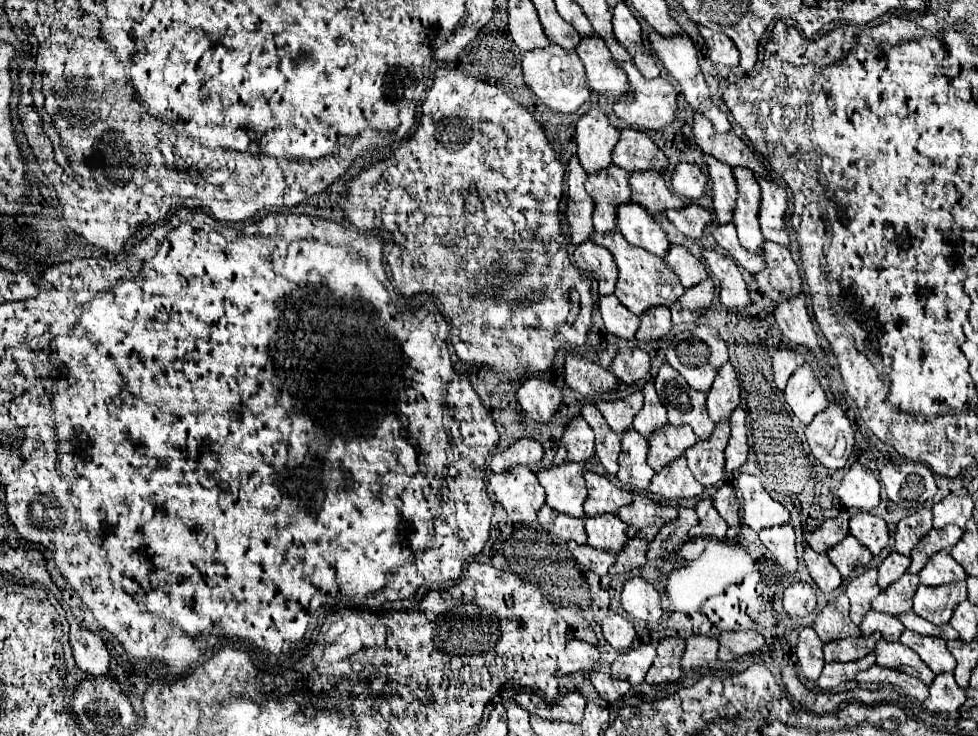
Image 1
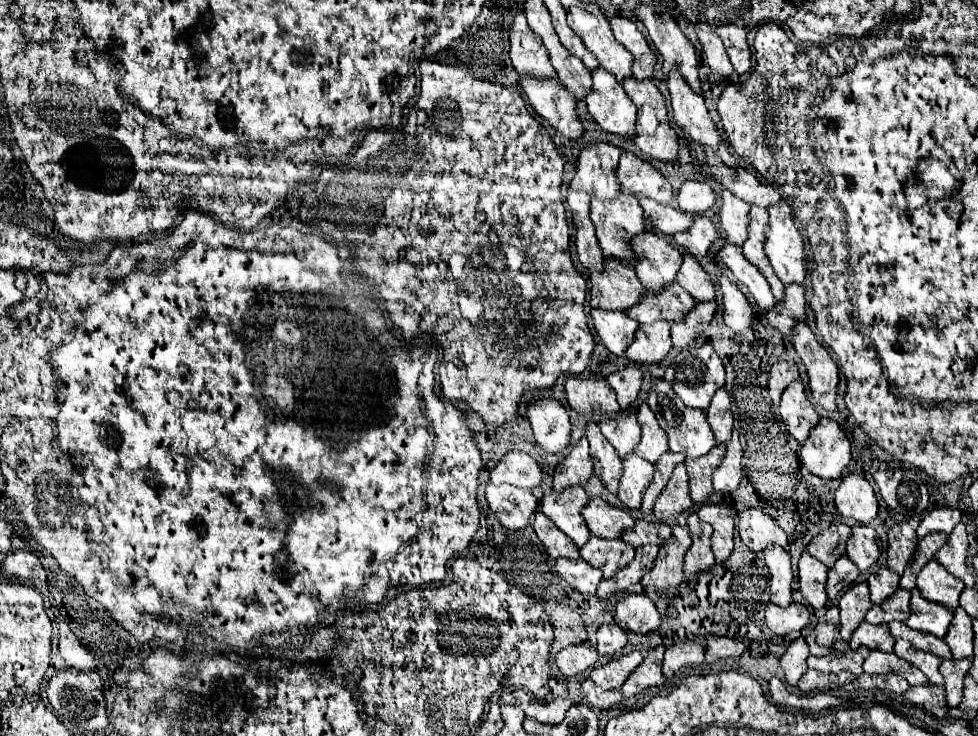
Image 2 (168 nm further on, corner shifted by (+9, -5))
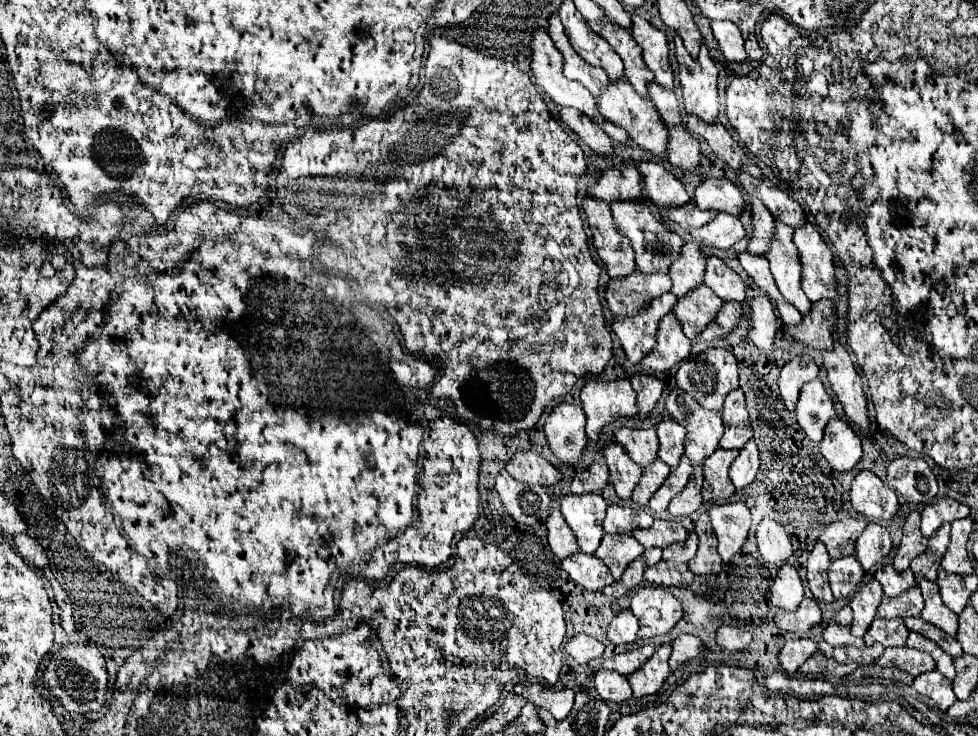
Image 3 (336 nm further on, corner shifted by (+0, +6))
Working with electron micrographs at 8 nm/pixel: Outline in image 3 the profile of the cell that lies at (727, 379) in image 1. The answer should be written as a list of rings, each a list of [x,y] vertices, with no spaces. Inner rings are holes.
[[[735,389],[727,395],[723,405],[723,425],[725,433],[719,441],[721,449],[743,449],[745,443],[753,437],[751,427],[747,427],[747,409],[741,389]]]

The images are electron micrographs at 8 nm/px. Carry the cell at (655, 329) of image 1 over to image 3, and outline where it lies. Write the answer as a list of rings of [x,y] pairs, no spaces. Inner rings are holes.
[[[667,313],[661,319],[657,345],[641,361],[641,365],[657,373],[665,373],[665,371],[671,371],[677,363],[685,361],[689,355],[691,355],[691,341],[683,335],[681,323],[677,323],[677,317],[673,313]]]

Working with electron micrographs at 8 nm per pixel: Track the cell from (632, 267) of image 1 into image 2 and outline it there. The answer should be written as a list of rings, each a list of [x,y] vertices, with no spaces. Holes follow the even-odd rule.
[[[670,284],[664,292],[644,292],[640,304],[626,308],[626,316],[636,318],[640,324],[654,324],[658,320],[678,322],[694,306],[694,298],[680,286]]]

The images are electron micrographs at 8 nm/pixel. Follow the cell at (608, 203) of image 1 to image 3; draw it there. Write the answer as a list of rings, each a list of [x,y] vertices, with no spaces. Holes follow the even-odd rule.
[[[619,201],[611,205],[613,211],[613,219],[617,229],[629,237],[633,249],[635,249],[635,259],[637,259],[637,267],[641,273],[667,273],[669,265],[673,265],[673,261],[679,257],[685,241],[677,235],[671,233],[667,229],[665,223],[661,223],[659,217],[655,217],[651,213],[651,209],[645,205],[645,201]]]

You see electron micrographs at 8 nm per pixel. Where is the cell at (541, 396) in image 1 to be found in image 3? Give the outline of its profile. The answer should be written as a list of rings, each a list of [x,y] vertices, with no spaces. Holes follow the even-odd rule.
[[[571,403],[555,407],[545,423],[545,435],[551,453],[561,461],[561,465],[579,465],[587,447],[583,409]]]

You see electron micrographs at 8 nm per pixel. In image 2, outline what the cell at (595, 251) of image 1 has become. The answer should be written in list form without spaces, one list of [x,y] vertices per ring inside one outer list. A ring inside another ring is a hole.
[[[606,258],[606,266],[604,272],[588,272],[588,282],[590,282],[590,304],[594,308],[602,308],[602,310],[624,310],[630,308],[632,304],[638,302],[638,298],[644,294],[644,286],[640,284],[640,280],[636,278],[634,270],[618,260]]]

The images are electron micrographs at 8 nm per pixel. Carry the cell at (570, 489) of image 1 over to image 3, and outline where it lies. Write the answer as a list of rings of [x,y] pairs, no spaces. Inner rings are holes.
[[[599,493],[589,495],[565,495],[561,501],[561,513],[567,525],[573,529],[583,553],[595,553],[603,537],[603,519],[607,503]]]

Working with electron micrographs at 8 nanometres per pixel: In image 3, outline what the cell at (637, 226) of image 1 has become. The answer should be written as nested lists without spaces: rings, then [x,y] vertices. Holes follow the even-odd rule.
[[[687,243],[681,251],[681,257],[671,265],[669,275],[673,279],[673,293],[677,297],[689,295],[693,289],[703,285],[705,275],[705,255],[697,245]]]

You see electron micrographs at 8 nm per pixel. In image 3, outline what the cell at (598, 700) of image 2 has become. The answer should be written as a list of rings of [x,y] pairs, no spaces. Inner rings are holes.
[[[603,669],[597,671],[595,689],[601,695],[601,699],[613,701],[613,703],[621,703],[631,697],[631,685],[627,683],[627,679],[613,671],[603,671]]]

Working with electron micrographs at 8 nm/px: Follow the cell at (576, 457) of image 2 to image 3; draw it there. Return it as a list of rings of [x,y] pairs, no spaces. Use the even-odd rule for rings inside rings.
[[[599,453],[595,463],[591,463],[589,469],[575,473],[575,477],[571,481],[571,493],[575,493],[575,495],[601,493],[607,483],[609,483],[609,469],[605,465],[603,455]]]

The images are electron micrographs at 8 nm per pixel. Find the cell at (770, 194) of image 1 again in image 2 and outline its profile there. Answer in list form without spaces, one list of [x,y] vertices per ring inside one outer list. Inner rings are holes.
[[[780,200],[768,206],[768,236],[764,252],[784,284],[804,284],[806,254],[804,240],[790,216],[790,206]]]

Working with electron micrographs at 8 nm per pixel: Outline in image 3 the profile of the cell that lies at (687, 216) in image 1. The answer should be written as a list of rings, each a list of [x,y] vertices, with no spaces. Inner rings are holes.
[[[719,213],[707,225],[691,231],[691,237],[697,243],[703,243],[707,247],[717,247],[717,249],[731,249],[745,235],[747,233],[745,233],[739,217],[733,217],[729,213]]]

